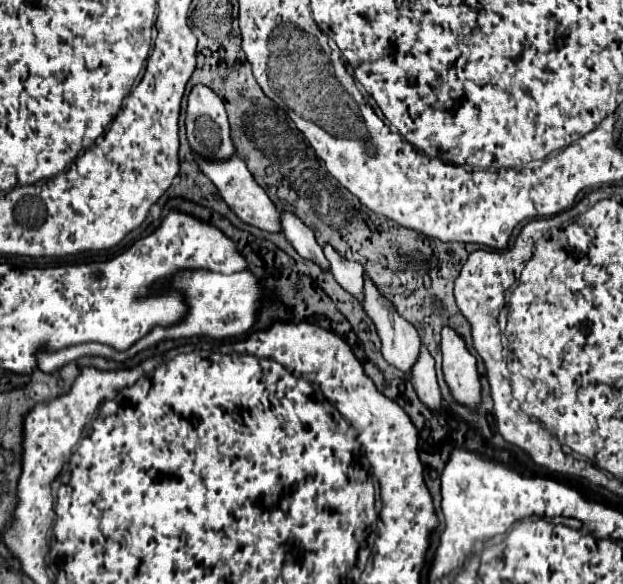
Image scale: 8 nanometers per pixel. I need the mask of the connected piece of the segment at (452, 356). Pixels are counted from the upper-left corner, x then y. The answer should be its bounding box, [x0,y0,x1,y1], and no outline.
[442,327,480,407]

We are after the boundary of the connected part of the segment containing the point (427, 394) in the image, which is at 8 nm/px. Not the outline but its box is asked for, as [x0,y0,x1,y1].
[410,345,442,409]

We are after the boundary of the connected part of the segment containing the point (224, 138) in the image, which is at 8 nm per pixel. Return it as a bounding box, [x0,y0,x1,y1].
[186,85,234,159]

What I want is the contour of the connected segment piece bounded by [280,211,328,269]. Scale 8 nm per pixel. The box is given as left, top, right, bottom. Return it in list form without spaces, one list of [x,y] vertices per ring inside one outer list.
[[[280,211],[280,227],[282,227],[282,235],[292,243],[298,255],[328,269],[328,261],[322,253],[322,247],[316,243],[314,233],[294,213]]]

